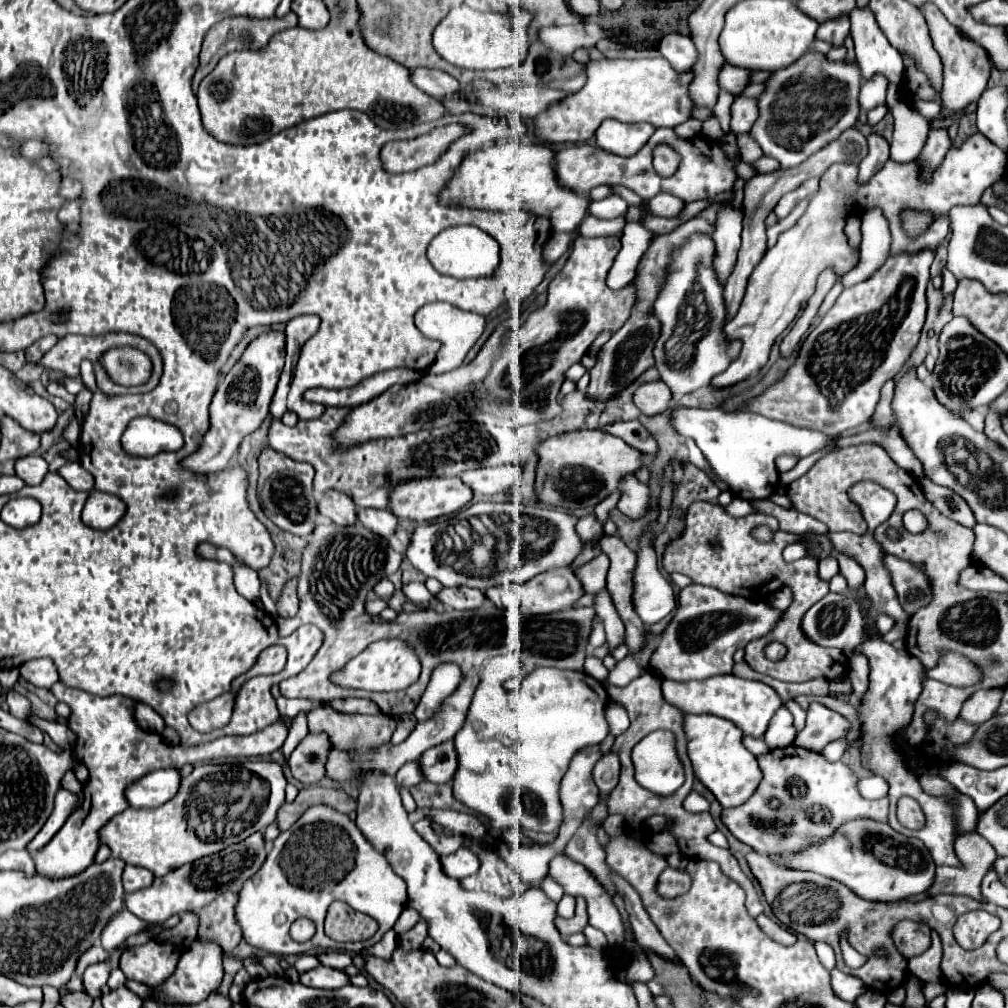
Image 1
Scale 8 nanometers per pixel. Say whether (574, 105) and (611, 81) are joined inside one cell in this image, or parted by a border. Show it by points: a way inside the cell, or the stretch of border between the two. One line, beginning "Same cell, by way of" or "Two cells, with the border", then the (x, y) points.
Same cell, by way of (575, 100)

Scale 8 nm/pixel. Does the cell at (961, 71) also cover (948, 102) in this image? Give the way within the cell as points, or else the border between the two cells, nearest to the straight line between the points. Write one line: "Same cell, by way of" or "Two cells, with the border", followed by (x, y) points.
Same cell, by way of (953, 87)

